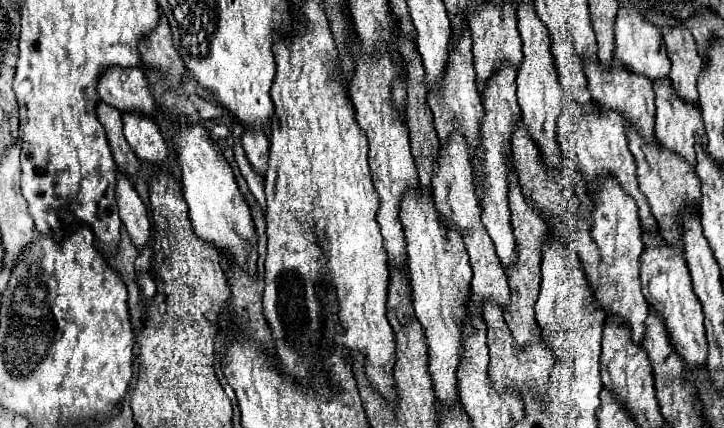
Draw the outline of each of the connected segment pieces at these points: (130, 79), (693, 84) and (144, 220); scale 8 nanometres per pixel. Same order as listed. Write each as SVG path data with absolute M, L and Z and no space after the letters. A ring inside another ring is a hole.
M107 67L103 79L99 79L99 97L105 103L117 107L121 113L139 111L153 117L157 109L155 99L149 93L143 69L139 67Z
M685 25L679 27L667 27L663 31L663 39L667 45L667 55L671 59L671 81L677 89L677 93L689 101L697 103L697 77L703 69L703 59L697 53L695 39L691 31Z
M117 171L115 197L117 197L121 221L127 229L127 233L131 235L131 241L141 249L147 243L149 233L151 233L147 209L145 209L143 201L139 199L133 183L127 179L127 175L119 175L119 171Z

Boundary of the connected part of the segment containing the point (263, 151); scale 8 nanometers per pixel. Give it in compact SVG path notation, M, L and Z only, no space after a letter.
M245 129L243 137L241 137L243 149L247 153L247 159L251 161L253 169L261 175L265 175L267 171L267 161L269 161L269 137L265 135L265 131L253 131L253 129Z

